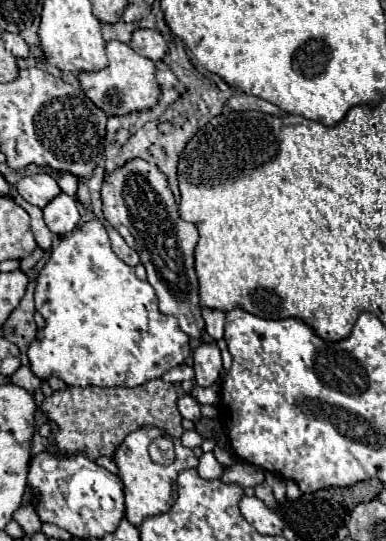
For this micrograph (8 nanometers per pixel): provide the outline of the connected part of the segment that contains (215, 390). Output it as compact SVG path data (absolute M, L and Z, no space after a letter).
M215 383L209 388L203 388L199 390L198 386L194 387L190 395L197 400L200 404L216 405L220 402L221 386Z

